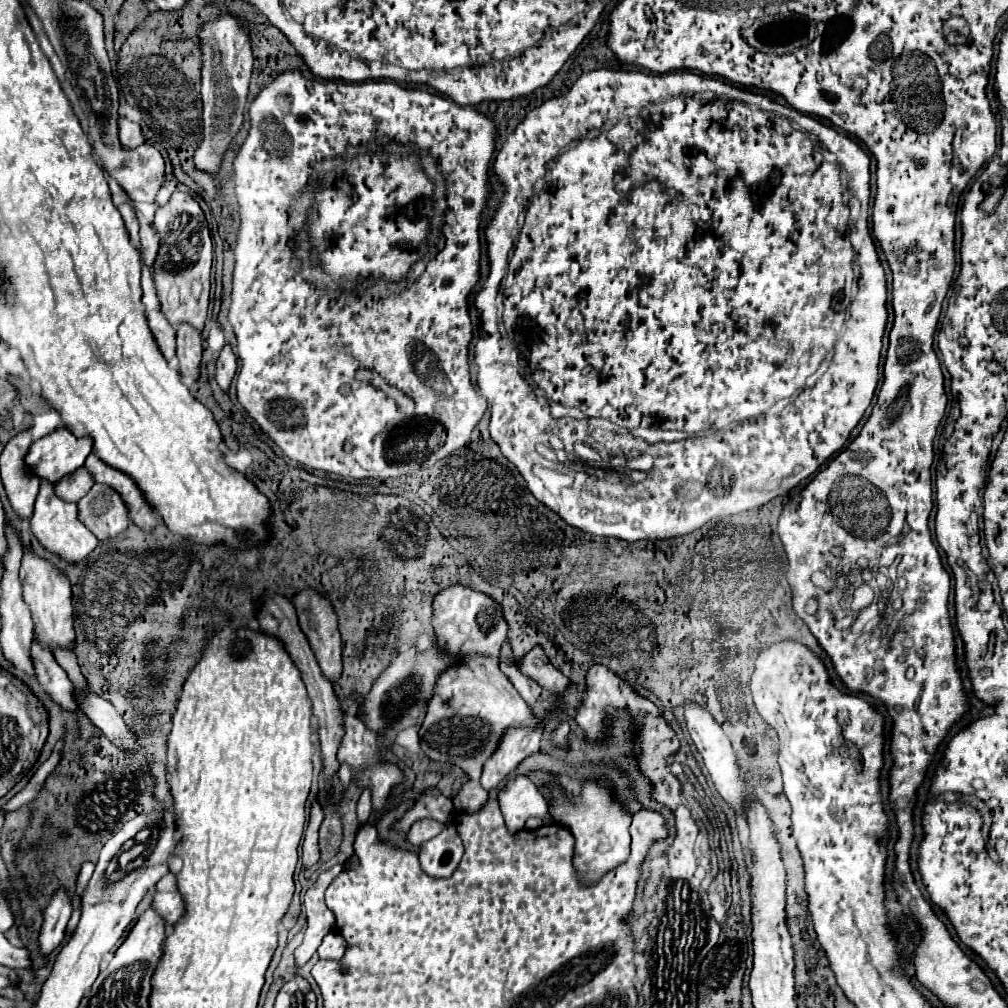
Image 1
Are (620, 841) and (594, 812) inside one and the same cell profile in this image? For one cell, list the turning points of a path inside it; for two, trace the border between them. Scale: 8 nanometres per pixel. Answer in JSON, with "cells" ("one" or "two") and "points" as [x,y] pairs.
{"cells":"one","points":[[616,829]]}

